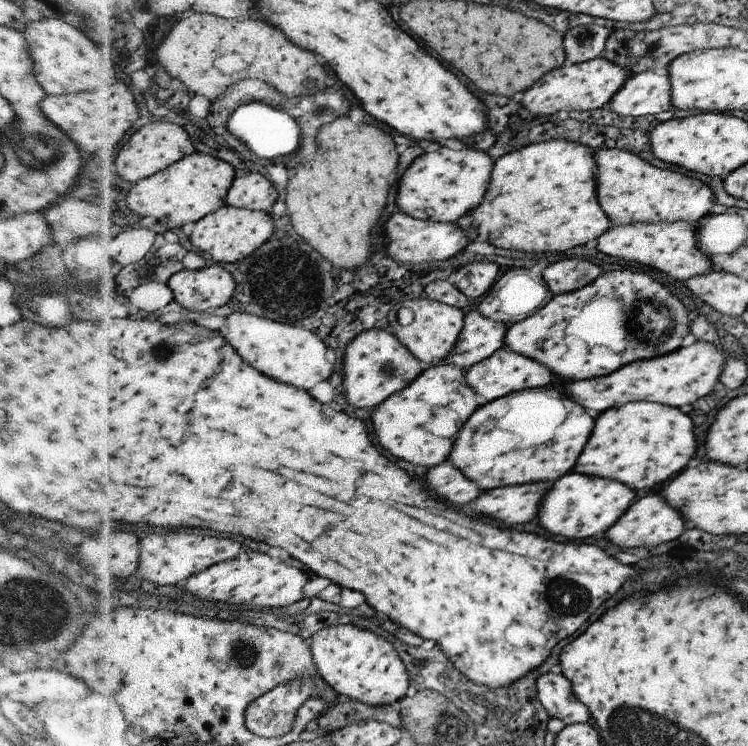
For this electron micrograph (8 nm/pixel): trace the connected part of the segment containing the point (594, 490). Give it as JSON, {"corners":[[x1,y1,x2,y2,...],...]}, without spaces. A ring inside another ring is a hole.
{"corners":[[572,470,552,483,537,512,539,526,552,536,568,540,586,540,590,536,605,533,616,524,636,501,640,493,631,487,602,477,589,477]]}

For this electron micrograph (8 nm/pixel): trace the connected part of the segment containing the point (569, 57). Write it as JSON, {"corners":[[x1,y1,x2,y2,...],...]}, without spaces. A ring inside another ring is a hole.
{"corners":[[583,25,565,33,566,60,563,66,572,66,600,57,610,31,599,25]]}

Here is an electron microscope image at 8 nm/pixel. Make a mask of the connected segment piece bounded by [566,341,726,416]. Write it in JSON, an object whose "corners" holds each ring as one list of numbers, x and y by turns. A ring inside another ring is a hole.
{"corners":[[698,341,672,353,631,362,614,374,606,375,606,378,571,381,572,384,566,388,566,392,582,408,590,410,591,413,596,412,596,416,604,412,604,408,608,410,636,400,652,400,679,409,684,404,692,404,712,392,726,360,722,352,721,346]]}

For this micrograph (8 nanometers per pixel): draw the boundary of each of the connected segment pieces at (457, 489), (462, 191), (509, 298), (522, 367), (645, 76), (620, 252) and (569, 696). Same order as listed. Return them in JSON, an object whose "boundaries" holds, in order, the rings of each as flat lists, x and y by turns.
{"boundaries":[[[448,461,441,462,428,469,425,480,434,496,440,496,446,502,458,504,458,506,472,502,482,492]],[[466,146,461,150,438,148,418,156,402,174,396,204,404,214,420,220,456,223,458,218,474,210,482,202,490,172,496,164,483,150]],[[507,268,508,272,498,278,498,282,478,303,478,312,506,326,524,321,531,314,553,300,553,293,541,276,536,276,531,268]],[[506,348,498,349,484,361,477,362,465,371,466,382,478,394,483,403,496,401,510,393,517,393,526,389,542,388,554,385,557,382,556,376,548,370,548,367,535,359,518,354]],[[652,71,628,78,607,106,608,113,620,116,648,116,672,108,671,82,667,75]],[[688,221,616,225,608,232,602,233,602,238,596,240,596,248,608,256,640,262,676,280,685,281,693,276,715,270,711,260,697,247,696,236,694,224]],[[544,674,538,682,538,700,551,717,559,718,565,725,592,720,586,705,575,697,571,682,563,674]]]}

